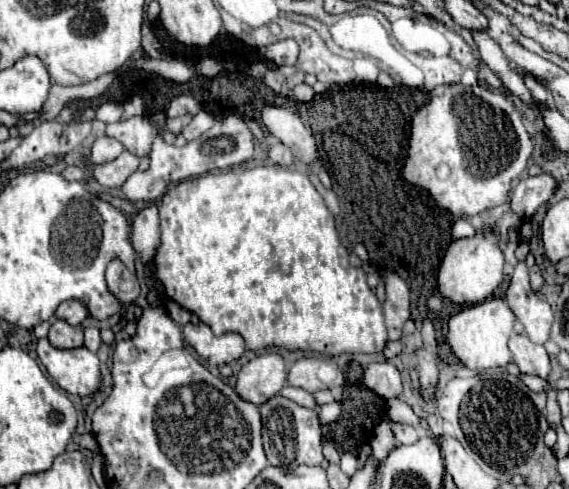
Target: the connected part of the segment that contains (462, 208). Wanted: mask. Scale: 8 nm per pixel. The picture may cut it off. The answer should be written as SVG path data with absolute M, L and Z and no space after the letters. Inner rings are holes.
M453 84L443 96L431 98L411 122L409 154L403 168L403 176L409 184L421 186L437 200L437 204L449 210L453 216L473 216L485 208L497 206L507 198L509 184L525 168L533 154L533 140L523 124L523 114L501 92L491 92L481 86Z

